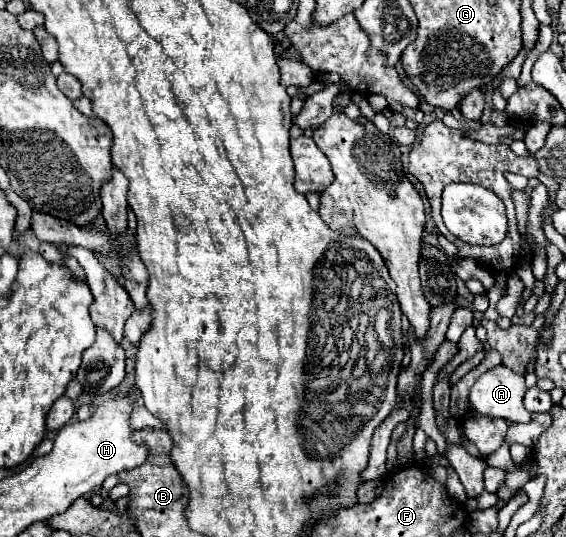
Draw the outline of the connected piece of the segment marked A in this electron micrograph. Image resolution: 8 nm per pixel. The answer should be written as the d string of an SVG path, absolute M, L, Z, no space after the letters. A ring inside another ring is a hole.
M494 366L490 370L486 370L470 388L470 406L484 414L484 416L494 416L494 418L504 418L510 424L518 424L518 422L530 422L532 414L524 408L522 398L524 398L524 376L514 374L510 368L506 366Z

